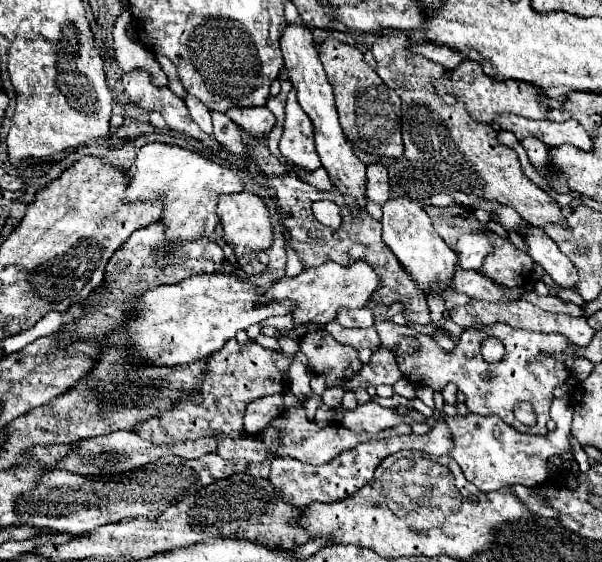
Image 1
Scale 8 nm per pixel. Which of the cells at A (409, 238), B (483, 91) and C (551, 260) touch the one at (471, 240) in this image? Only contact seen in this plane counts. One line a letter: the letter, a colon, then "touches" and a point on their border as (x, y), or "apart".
A: touches (456, 255)
B: apart
C: apart

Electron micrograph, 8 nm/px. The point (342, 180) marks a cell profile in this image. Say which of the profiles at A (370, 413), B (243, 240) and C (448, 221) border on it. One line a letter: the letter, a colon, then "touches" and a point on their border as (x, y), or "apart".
A: apart
B: apart
C: apart

